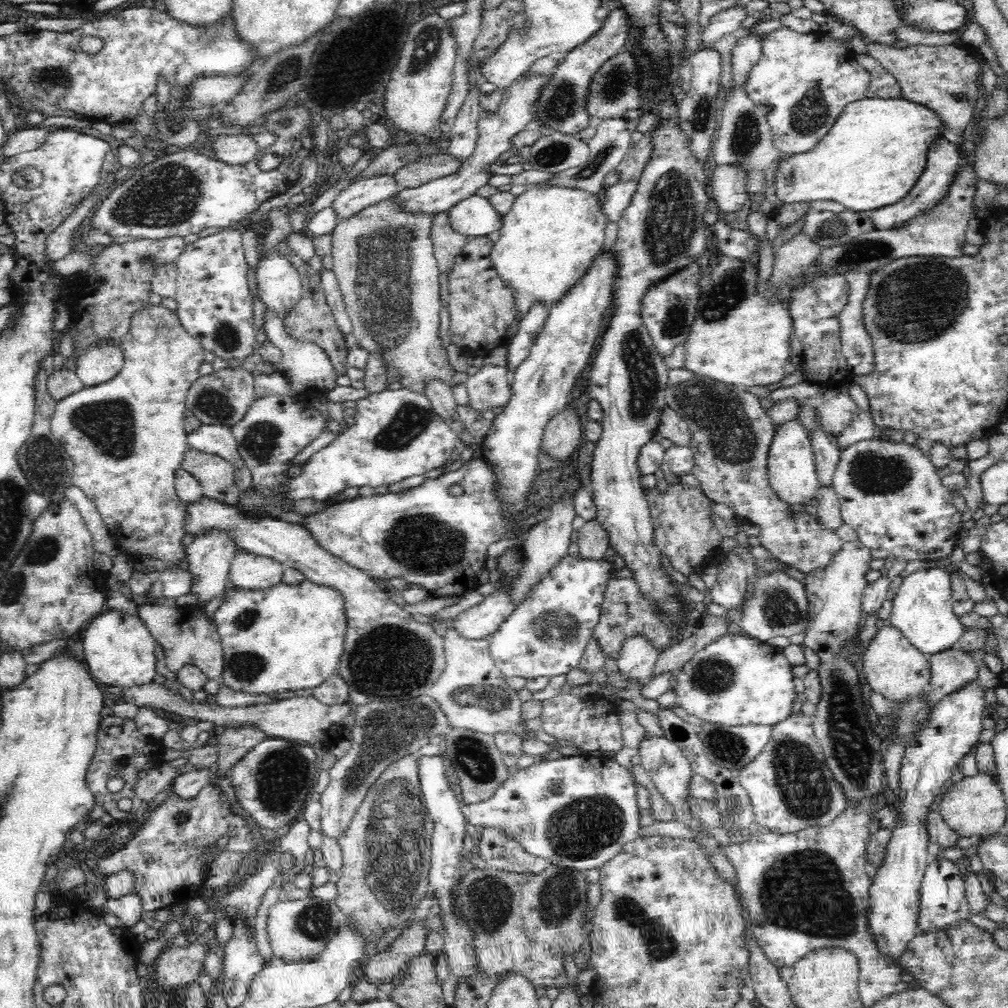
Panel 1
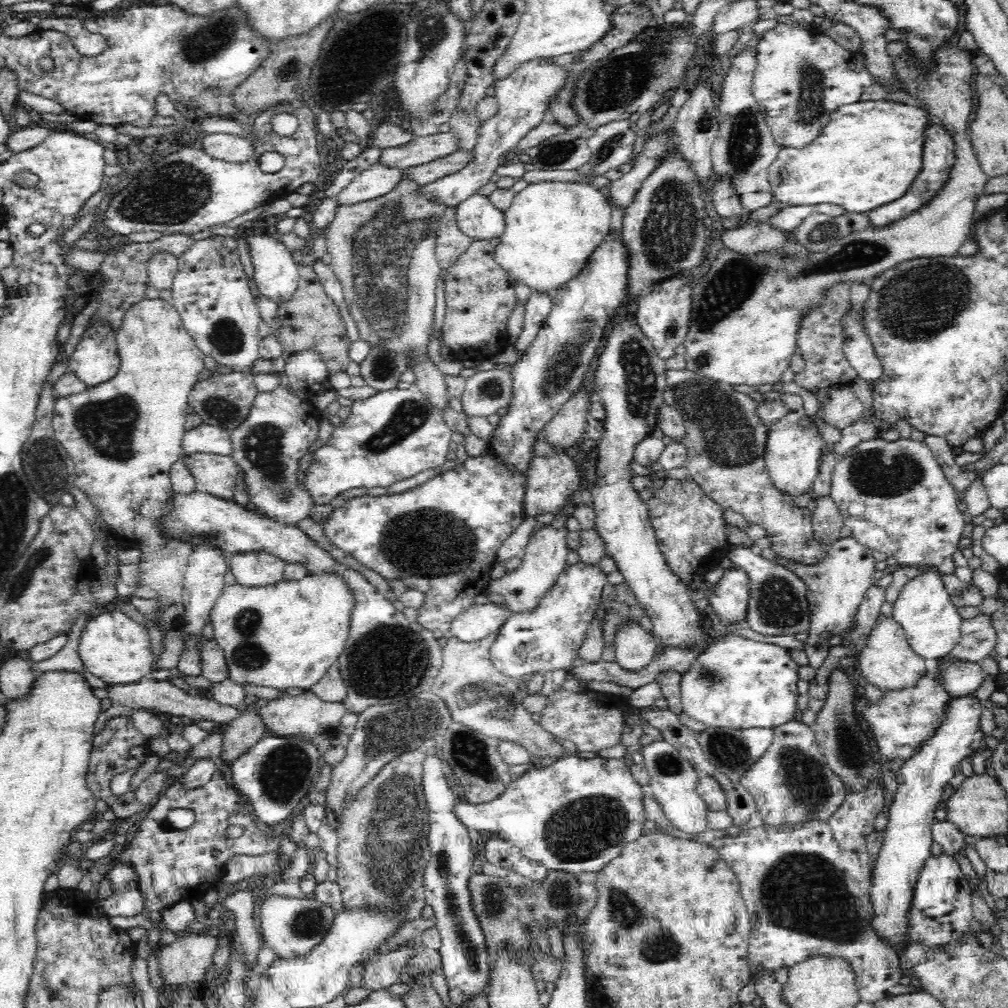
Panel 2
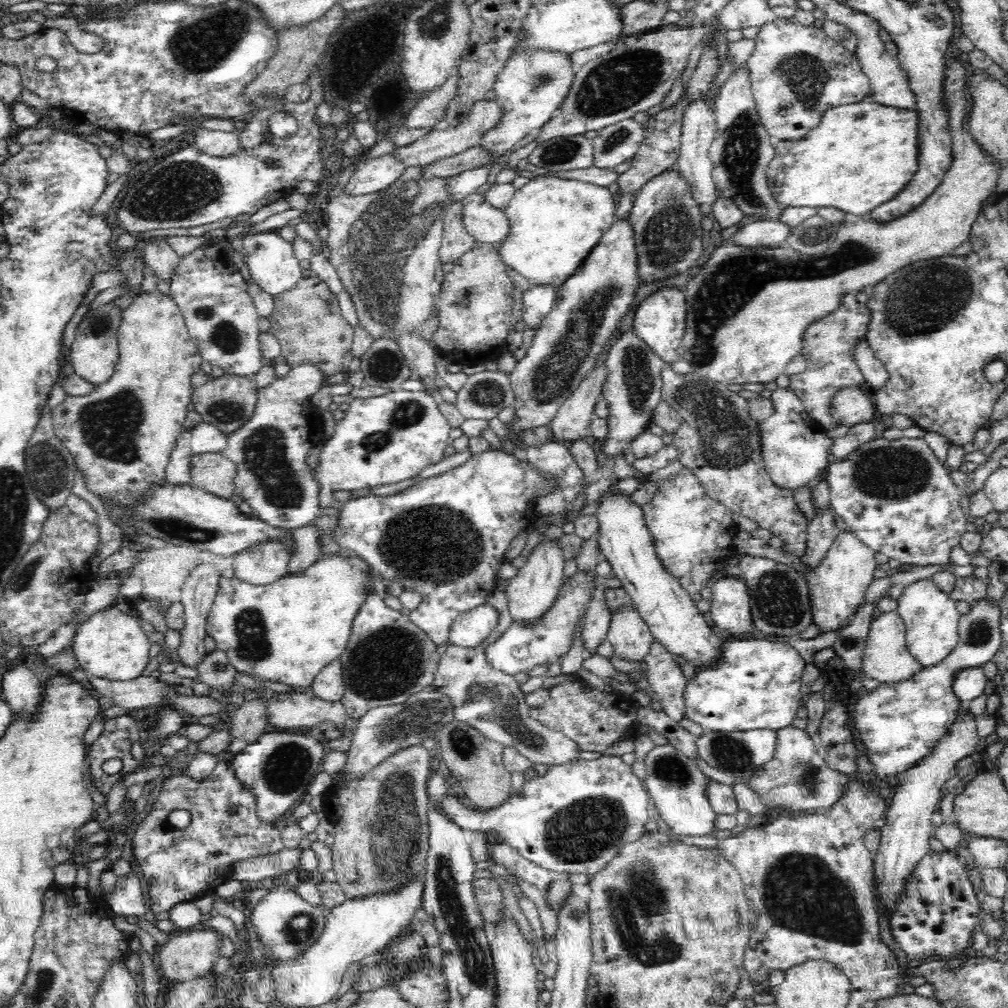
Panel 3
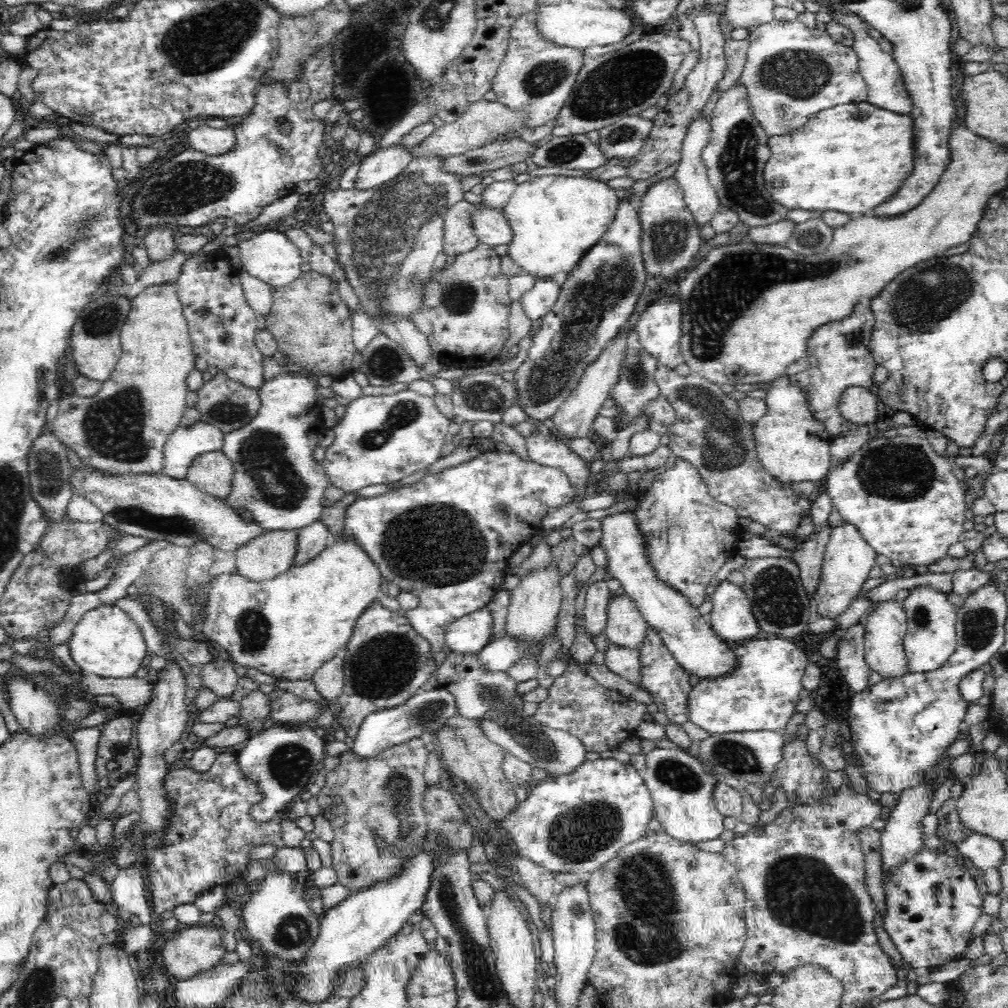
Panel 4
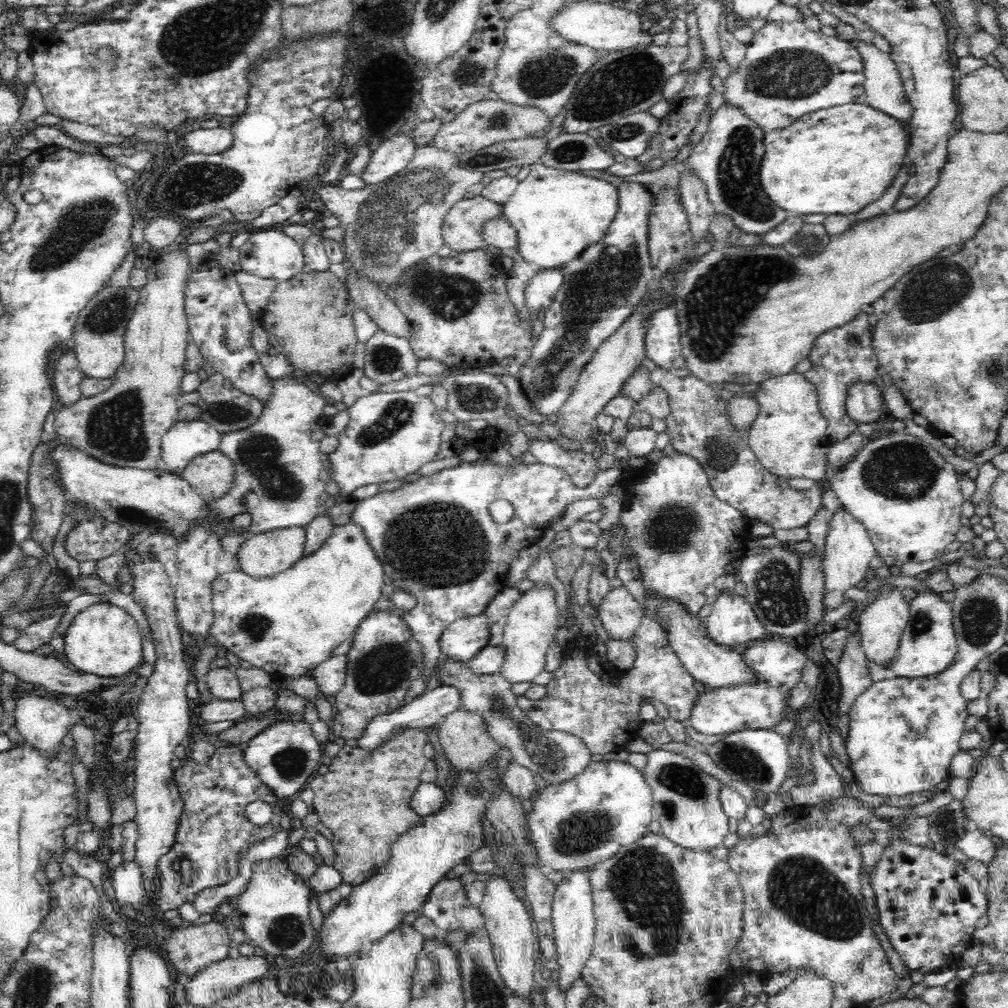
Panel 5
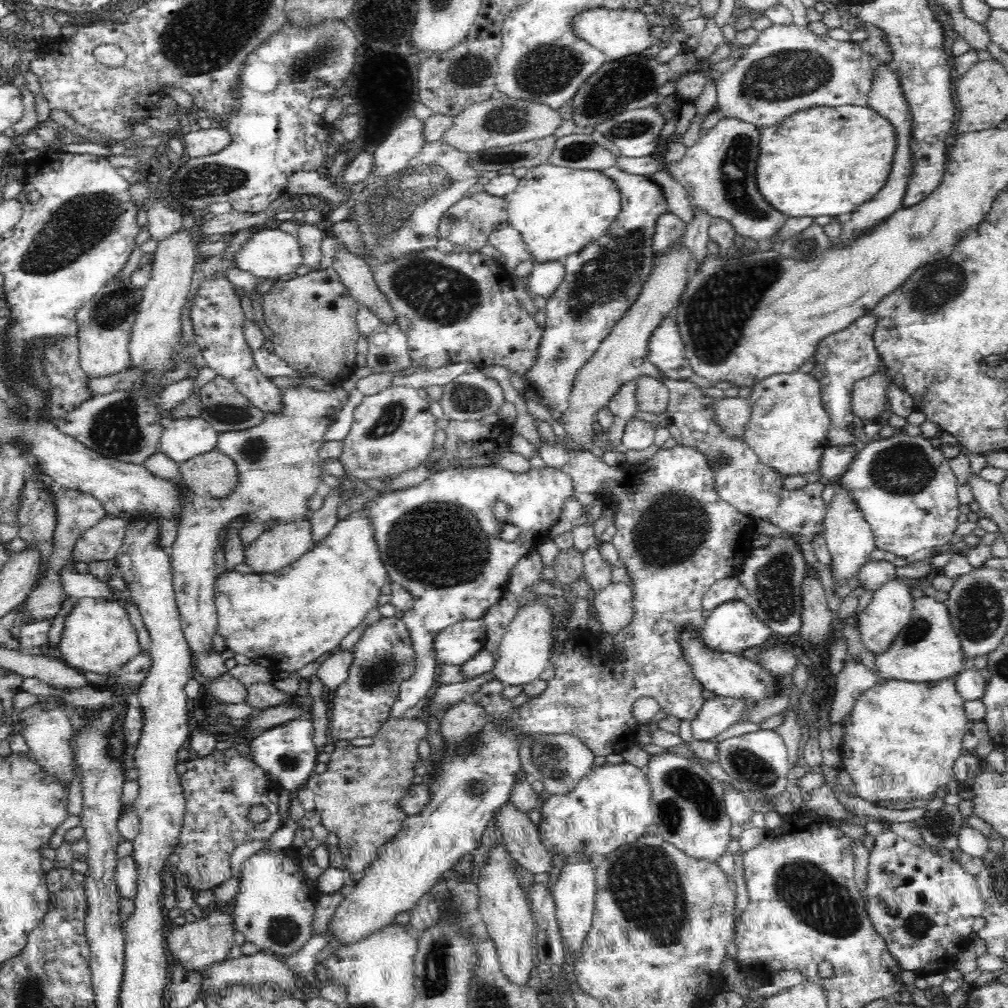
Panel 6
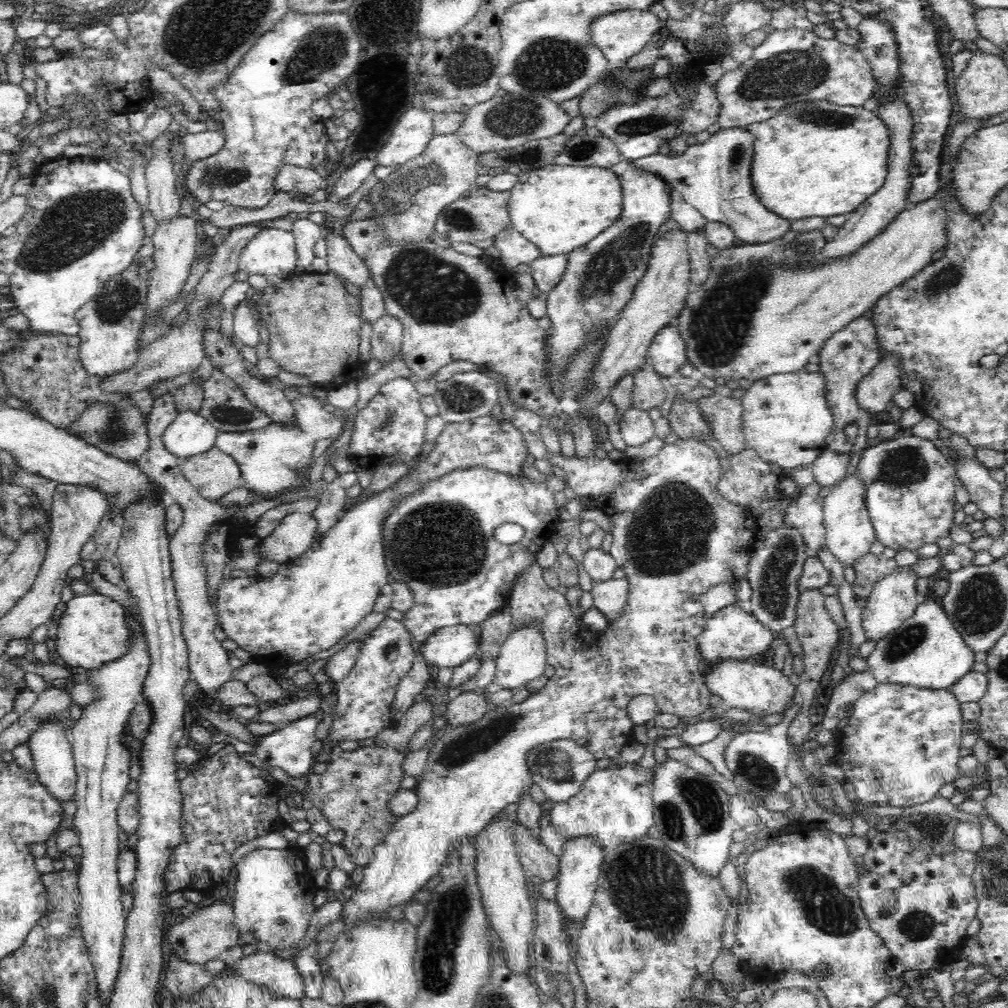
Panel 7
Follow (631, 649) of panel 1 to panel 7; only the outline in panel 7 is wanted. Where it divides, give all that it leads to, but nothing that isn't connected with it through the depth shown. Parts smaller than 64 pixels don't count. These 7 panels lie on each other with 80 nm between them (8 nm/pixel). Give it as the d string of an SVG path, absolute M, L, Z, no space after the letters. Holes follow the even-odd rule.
M626 578L608 579L607 581L594 581L592 588L593 604L596 608L604 611L609 622L621 612L628 598L629 580Z

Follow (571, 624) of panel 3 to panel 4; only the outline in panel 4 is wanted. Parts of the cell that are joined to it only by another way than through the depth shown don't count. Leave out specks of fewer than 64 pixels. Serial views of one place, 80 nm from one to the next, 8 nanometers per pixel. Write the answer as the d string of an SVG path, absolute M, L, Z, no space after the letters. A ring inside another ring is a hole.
M508 635L501 640L492 640L486 647L477 653L481 668L490 673L504 673L511 664L519 659L525 648L524 645L518 645L512 637Z

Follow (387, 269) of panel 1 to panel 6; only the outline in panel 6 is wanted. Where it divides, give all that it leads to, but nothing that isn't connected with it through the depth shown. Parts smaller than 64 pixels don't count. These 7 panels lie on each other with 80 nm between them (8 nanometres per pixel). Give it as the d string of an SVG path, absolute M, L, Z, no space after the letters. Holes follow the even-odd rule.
M440 139L437 141L426 141L423 150L404 168L392 174L375 178L362 192L344 191L337 184L330 184L329 178L323 171L298 170L288 173L283 190L291 195L300 195L305 198L310 195L317 195L325 205L330 208L337 208L342 204L352 206L350 213L354 213L354 223L360 225L362 239L366 242L366 247L372 255L376 257L397 257L425 249L426 247L436 247L439 241L438 223L445 210L449 206L456 204L461 198L469 195L468 190L478 183L480 177L478 171L471 169L469 164L470 153L459 150L450 143Z

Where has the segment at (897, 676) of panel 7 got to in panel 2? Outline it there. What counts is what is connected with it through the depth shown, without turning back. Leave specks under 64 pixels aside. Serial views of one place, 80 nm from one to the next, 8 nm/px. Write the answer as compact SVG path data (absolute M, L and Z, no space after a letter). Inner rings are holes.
M926 572L909 580L893 603L892 617L900 622L910 648L922 660L942 662L954 646L959 644L963 620L938 572Z

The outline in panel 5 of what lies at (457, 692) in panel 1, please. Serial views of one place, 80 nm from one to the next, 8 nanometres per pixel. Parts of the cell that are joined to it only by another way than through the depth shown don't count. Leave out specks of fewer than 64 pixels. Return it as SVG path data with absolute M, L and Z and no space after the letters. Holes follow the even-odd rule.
M443 660L439 682L462 689L460 706L484 714L488 734L496 744L508 746L514 753L515 762L528 768L534 775L541 776L550 786L562 786L584 773L592 753L581 738L562 731L542 730L534 725L517 705L517 697L511 693L510 682L499 672L476 676L468 670L466 663Z

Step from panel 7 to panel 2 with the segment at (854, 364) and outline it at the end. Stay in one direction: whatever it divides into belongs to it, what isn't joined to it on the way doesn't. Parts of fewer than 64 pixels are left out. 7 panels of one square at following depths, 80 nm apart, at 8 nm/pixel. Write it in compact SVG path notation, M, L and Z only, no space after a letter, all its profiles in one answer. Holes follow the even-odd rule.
M837 284L829 298L824 300L820 310L810 312L808 316L804 316L800 322L800 330L798 330L798 353L801 354L805 360L805 368L802 372L796 373L793 378L793 384L808 390L818 406L816 416L820 420L824 420L824 402L830 396L832 388L850 385L855 380L858 380L859 374L856 369L852 367L850 361L846 358L844 353L844 326L842 320L848 312L852 312L851 288L848 284Z

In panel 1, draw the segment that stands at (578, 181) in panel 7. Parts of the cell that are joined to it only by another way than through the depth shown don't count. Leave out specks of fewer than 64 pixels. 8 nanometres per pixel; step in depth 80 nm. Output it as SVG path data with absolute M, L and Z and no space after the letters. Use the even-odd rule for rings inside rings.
M560 185L529 186L523 194L515 197L512 208L506 214L503 214L503 225L499 230L500 237L492 247L490 258L492 259L493 266L498 269L500 277L508 283L509 288L512 288L516 293L522 293L522 296L527 297L532 302L544 301L548 303L548 307L552 307L552 304L562 298L564 292L568 290L572 284L584 276L584 273L588 270L594 256L602 250L604 230L606 230L607 222L608 217L606 217L606 213L603 211L602 201L596 196L596 193L592 193L592 191Z

